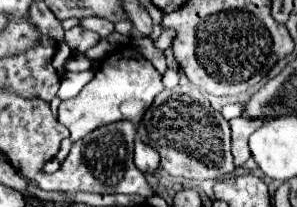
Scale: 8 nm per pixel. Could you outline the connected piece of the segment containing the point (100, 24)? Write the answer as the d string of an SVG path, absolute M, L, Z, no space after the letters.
M98 17L82 19L82 27L90 29L90 31L96 31L100 37L108 37L114 31L114 23L106 21L106 19L98 19Z

